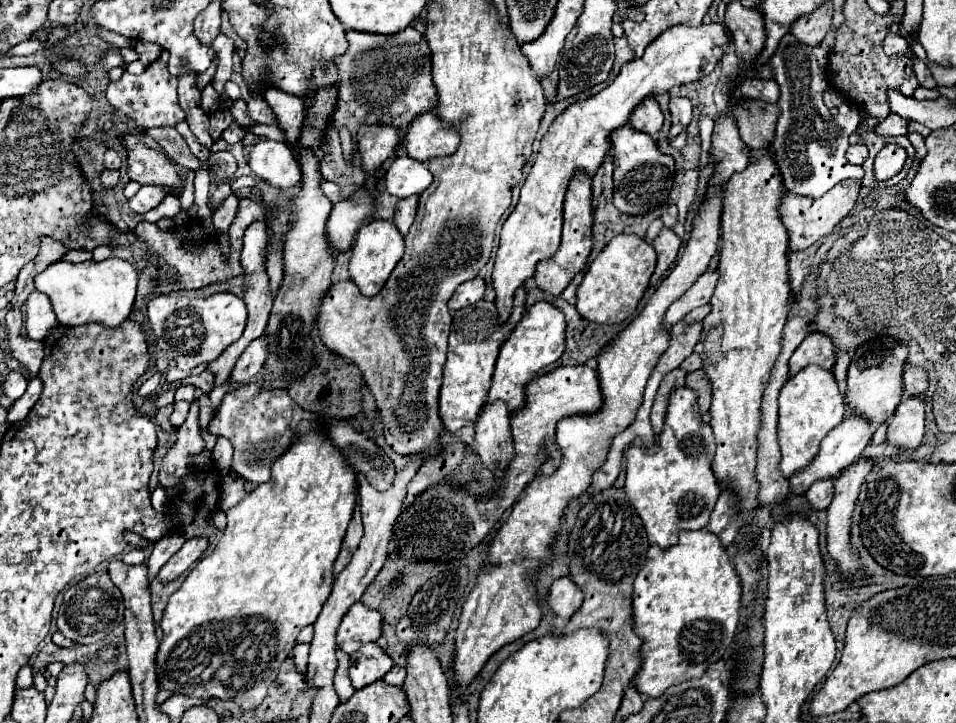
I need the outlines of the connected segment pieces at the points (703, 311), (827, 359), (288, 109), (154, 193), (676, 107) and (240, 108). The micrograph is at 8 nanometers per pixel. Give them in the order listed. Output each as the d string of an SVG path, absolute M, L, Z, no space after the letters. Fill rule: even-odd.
M702 305L702 307L694 309L694 311L690 311L690 313L684 317L684 321L686 321L688 325L692 325L692 323L702 321L702 319L704 319L708 313L710 313L710 305Z
M810 333L806 339L796 347L796 351L790 357L790 377L794 377L800 369L806 365L820 365L824 369L834 367L834 345L832 341L822 333Z
M268 89L264 93L264 97L270 103L270 107L274 109L276 117L278 117L278 127L284 131L288 141L300 147L298 133L300 133L302 115L304 115L302 99L296 97L296 95L288 95L288 93L276 91L276 89Z
M144 185L132 199L128 199L128 205L130 205L130 209L136 211L136 213L146 213L146 211L150 211L152 207L156 207L164 195L166 195L166 187Z
M670 97L670 113L672 113L672 129L670 139L674 139L678 133L686 129L686 125L692 121L692 103L686 97Z
M238 99L232 102L230 112L233 116L233 119L235 119L237 122L244 126L248 126L249 124L257 124L246 114L246 110L247 104L243 100Z

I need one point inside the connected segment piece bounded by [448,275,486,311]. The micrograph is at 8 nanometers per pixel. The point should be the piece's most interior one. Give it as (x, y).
(471, 291)

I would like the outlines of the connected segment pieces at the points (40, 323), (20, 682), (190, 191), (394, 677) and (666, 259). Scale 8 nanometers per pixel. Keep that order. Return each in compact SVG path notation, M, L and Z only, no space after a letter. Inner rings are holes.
M32 291L26 299L26 327L27 336L37 341L43 341L52 331L59 326L54 309L50 305L48 295L40 291Z
M28 663L18 672L16 687L27 689L33 685L33 672L30 666L32 666L32 664Z
M189 171L185 179L185 185L180 194L180 204L184 210L190 209L194 205L194 177L194 171Z
M394 665L394 667L384 675L384 681L386 681L388 685L398 685L398 687L402 687L402 685L404 685L404 679L406 679L406 669L404 669L404 667L398 667L398 665Z
M662 229L652 245L654 245L656 253L658 253L658 263L656 263L656 271L654 271L652 279L650 279L650 285L656 285L664 277L664 273L670 269L670 265L674 263L682 241L674 231Z

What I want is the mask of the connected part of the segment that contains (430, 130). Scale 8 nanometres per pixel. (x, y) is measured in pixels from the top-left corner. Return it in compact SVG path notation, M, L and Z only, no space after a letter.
M434 111L418 115L406 133L408 157L416 161L428 161L436 155L452 153L460 143L460 137L450 127L444 127Z

